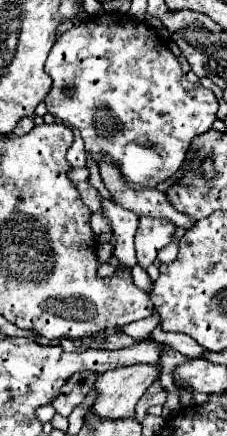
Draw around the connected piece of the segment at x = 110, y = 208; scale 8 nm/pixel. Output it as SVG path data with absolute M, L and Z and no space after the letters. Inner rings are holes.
M102 200L102 210L112 224L116 236L116 250L114 256L122 262L122 268L132 268L136 264L134 254L134 234L138 228L138 216L132 212L122 210L118 204L110 200Z

